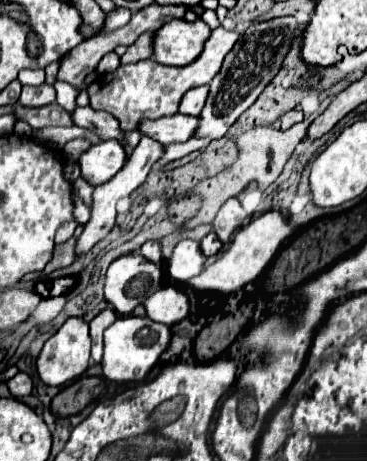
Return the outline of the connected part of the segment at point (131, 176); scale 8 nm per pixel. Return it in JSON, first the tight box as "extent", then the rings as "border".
{"extent":[75,136,163,257],"border":[[[143,136],[143,138],[141,138],[141,142],[139,142],[139,146],[133,150],[133,156],[131,156],[131,158],[127,160],[127,164],[123,166],[123,170],[119,170],[119,174],[115,174],[109,182],[101,184],[101,186],[97,186],[97,188],[93,190],[91,220],[85,224],[85,228],[83,228],[81,236],[77,238],[75,248],[77,256],[80,257],[89,252],[89,250],[99,242],[99,240],[103,240],[103,238],[111,232],[111,228],[115,226],[115,216],[117,216],[117,210],[115,210],[117,200],[121,200],[121,198],[129,196],[135,188],[139,188],[139,186],[145,182],[145,178],[147,178],[147,174],[149,174],[151,166],[161,158],[161,154],[163,154],[163,146],[161,146],[159,142],[155,142],[155,140],[147,138],[147,136]]]}

